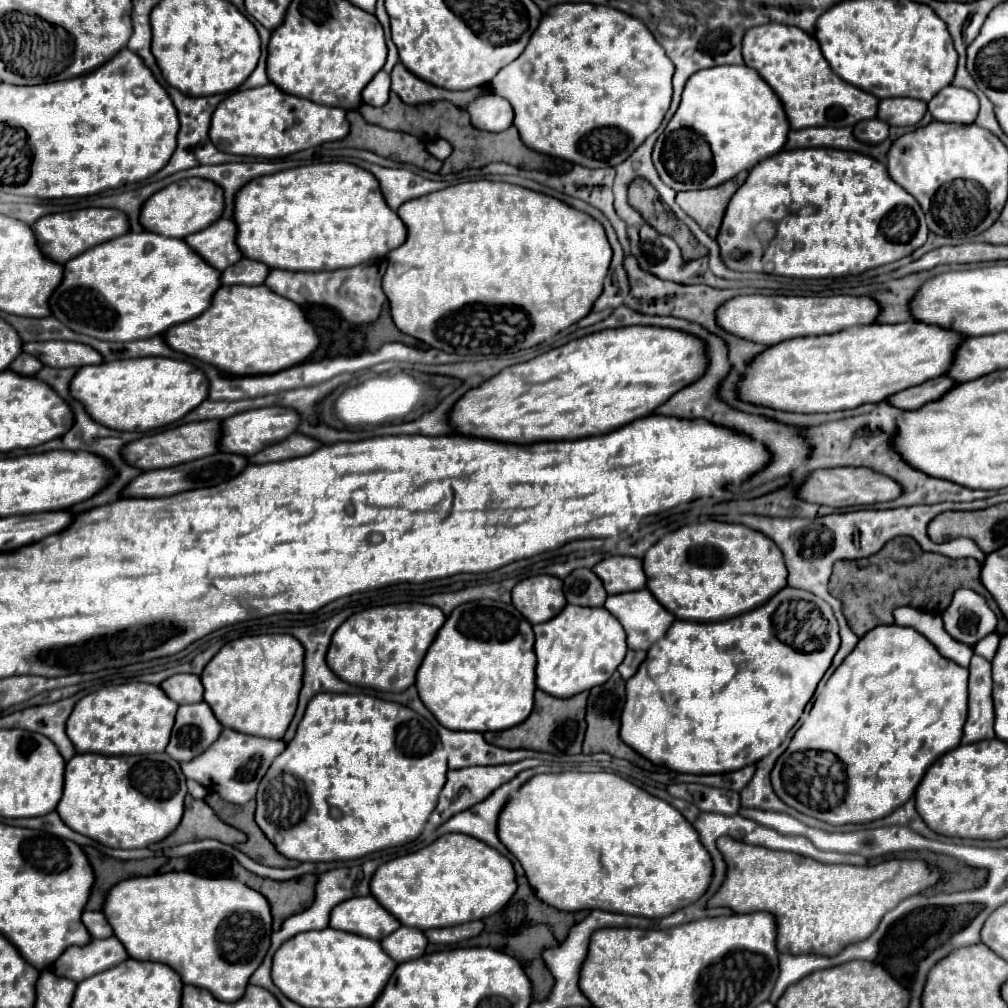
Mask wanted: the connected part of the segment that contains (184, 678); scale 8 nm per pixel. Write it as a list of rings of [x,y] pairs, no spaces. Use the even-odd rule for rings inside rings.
[[[172,675],[160,683],[164,693],[178,705],[202,701],[204,687],[198,675]]]

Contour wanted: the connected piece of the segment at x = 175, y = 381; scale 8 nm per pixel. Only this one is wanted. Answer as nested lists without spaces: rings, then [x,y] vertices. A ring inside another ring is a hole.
[[[142,357],[142,359],[124,359],[110,361],[100,365],[86,365],[76,371],[70,381],[70,395],[80,401],[86,413],[100,425],[116,431],[154,431],[166,425],[180,421],[192,409],[196,409],[206,399],[206,377],[188,361],[166,359],[166,357]]]

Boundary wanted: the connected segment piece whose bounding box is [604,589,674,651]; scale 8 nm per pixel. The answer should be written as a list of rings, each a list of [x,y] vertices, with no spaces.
[[[648,589],[610,595],[604,607],[622,623],[628,649],[634,651],[646,651],[674,621],[674,615],[670,615]]]

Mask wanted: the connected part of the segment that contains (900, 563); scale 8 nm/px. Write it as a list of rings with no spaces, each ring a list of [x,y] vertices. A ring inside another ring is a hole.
[[[896,537],[888,541],[878,553],[864,559],[844,559],[834,563],[834,573],[830,577],[830,593],[842,601],[842,611],[848,619],[850,629],[864,637],[870,629],[878,625],[894,623],[892,611],[900,605],[910,605],[922,611],[942,613],[956,589],[966,587],[980,593],[990,609],[996,613],[998,605],[992,595],[980,583],[980,563],[972,557],[950,559],[936,553],[924,553],[912,537]]]

